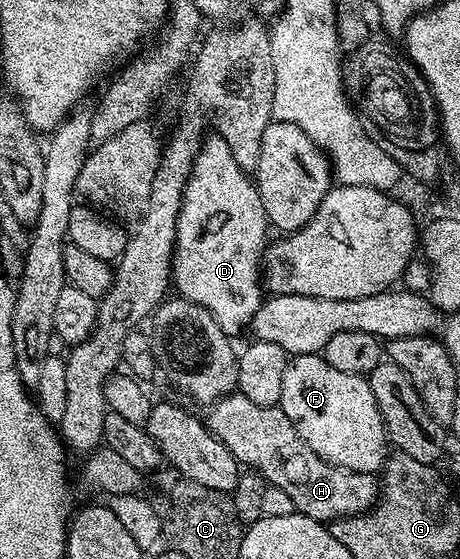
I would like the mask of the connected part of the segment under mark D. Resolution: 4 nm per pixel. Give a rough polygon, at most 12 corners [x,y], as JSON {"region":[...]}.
{"region":[[226,140],[184,185],[171,285],[222,332],[262,303],[270,223]]}

